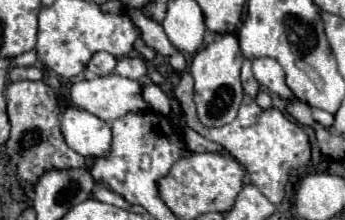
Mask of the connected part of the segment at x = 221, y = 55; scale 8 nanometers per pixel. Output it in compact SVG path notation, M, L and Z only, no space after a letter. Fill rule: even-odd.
M235 34L219 36L217 40L207 44L193 56L189 64L189 72L195 78L197 114L205 126L225 126L235 120L243 100L243 88L239 80L241 64L243 64L243 54L239 50L239 40Z

